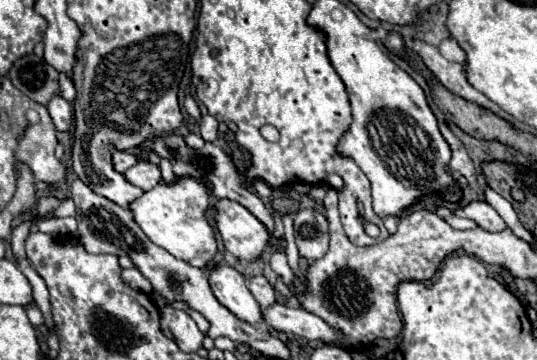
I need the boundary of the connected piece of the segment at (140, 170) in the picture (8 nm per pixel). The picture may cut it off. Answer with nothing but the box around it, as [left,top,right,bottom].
[124,160,162,190]

